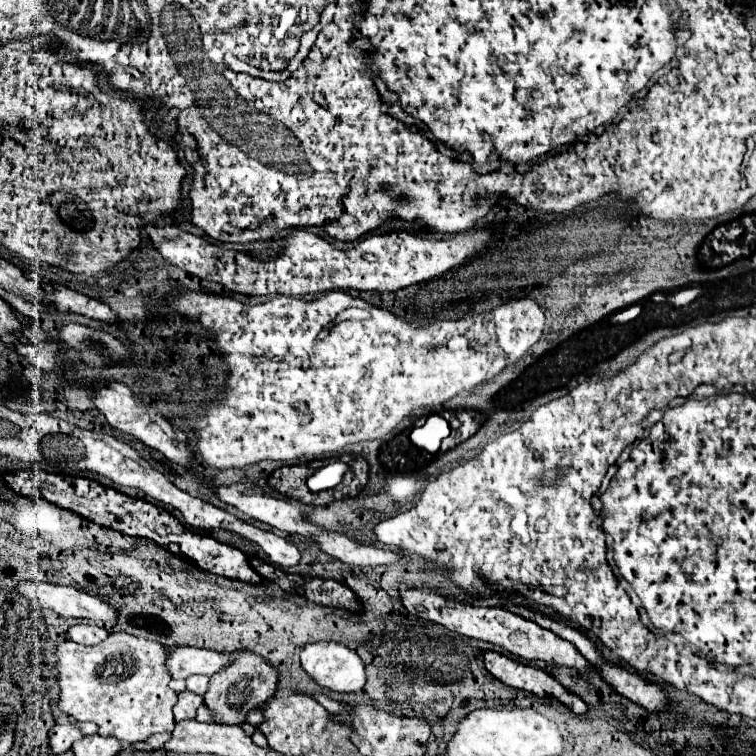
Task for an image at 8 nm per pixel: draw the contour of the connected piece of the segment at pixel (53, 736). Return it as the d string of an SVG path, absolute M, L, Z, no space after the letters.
M57 723L53 729L49 729L49 747L55 755L59 755L59 753L69 751L73 741L77 741L81 737L83 735L75 723L63 723L63 725Z

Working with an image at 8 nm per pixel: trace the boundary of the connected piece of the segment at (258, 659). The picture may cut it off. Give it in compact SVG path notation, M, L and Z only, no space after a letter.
M241 649L237 651L235 659L225 665L219 673L215 673L209 679L209 691L205 693L205 703L209 709L215 711L215 721L217 723L239 723L243 721L243 717L263 705L277 689L277 671L257 653L249 651L249 649Z

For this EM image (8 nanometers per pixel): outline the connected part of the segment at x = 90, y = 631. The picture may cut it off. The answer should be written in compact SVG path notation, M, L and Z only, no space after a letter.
M79 623L79 625L69 627L69 631L67 631L67 639L75 641L75 643L81 643L81 645L97 645L107 635L109 635L107 629L97 627L93 623Z

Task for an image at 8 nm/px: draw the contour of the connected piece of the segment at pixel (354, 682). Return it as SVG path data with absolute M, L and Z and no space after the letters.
M319 641L305 645L301 667L317 685L335 693L359 693L365 687L365 671L359 655L341 643Z

